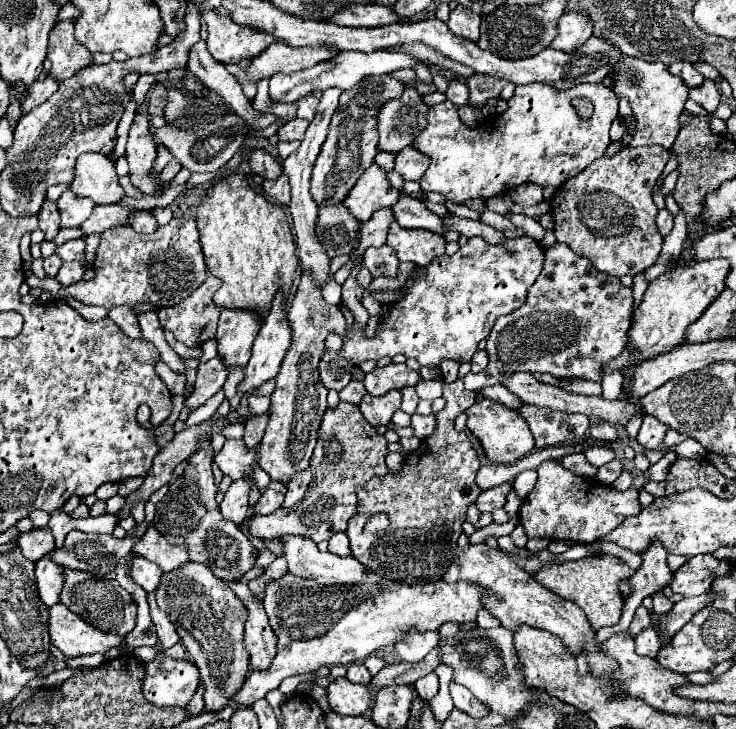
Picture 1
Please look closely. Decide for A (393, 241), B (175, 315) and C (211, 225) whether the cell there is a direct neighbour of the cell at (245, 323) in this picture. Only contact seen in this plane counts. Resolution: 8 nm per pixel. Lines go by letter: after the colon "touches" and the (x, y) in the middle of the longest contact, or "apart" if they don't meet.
A: apart
B: touches (217, 322)
C: touches (243, 308)

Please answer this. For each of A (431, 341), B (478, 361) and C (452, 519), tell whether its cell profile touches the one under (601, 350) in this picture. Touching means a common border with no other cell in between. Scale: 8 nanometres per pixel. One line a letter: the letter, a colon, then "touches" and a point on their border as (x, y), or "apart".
A: touches (526, 295)
B: touches (486, 365)
C: touches (465, 387)

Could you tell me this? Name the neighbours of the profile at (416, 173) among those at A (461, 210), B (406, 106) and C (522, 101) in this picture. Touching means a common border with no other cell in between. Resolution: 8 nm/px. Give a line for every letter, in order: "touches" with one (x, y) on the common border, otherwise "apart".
A: apart
B: touches (402, 149)
C: touches (424, 154)

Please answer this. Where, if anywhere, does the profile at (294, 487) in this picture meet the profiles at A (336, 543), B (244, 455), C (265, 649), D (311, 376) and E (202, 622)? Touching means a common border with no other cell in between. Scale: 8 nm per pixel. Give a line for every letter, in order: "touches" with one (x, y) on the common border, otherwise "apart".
A: apart
B: apart
C: apart
D: touches (297, 472)
E: apart

